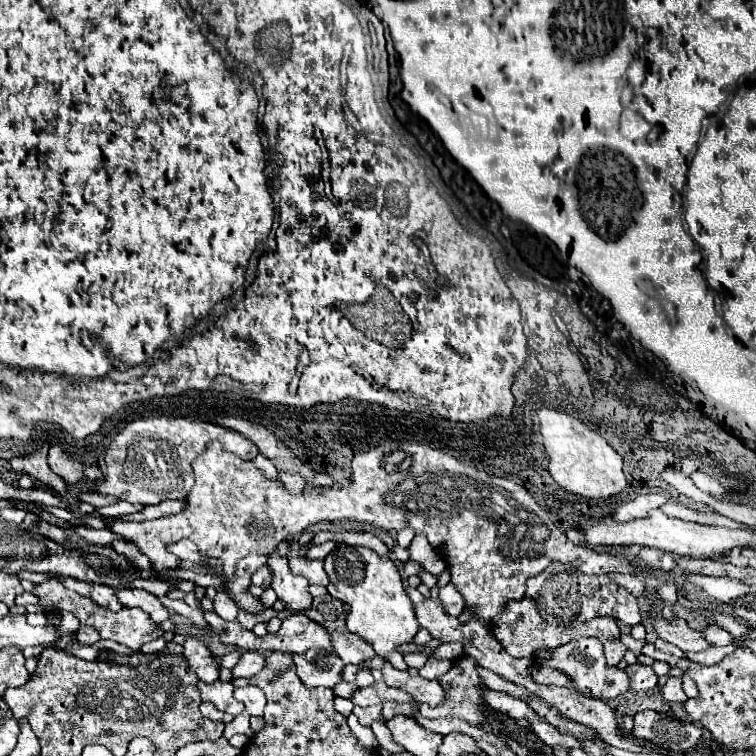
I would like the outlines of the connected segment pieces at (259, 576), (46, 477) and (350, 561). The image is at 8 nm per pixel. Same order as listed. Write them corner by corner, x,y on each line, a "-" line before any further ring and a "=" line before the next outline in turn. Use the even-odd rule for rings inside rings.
263,566
263,568
259,568
259,570
253,574
253,584
255,584
255,586
269,588
269,586
271,586
271,580
273,580
273,570
271,570
269,566
=
43,444
35,454
23,456
23,458
13,458
11,460
13,470
29,474
33,480
37,480
41,486
51,488
55,494
59,494
61,498
67,496
67,486
65,482
51,472
49,464
47,464
47,444
=
339,544
325,558
325,570
329,574
327,592
333,598
351,606
351,612
347,616
347,628
353,634
361,636
367,644
371,644
377,656
389,658
387,662
391,662
393,668
407,670
403,656
395,648
403,642
411,642
419,630
419,624
415,620
415,610
407,592
403,590
399,570
393,560
381,558
377,552
365,546

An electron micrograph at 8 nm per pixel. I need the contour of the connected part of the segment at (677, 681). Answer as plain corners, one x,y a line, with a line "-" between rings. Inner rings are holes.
669,676
667,684
661,688
661,696
665,702
685,702
687,696
683,692
683,686
681,686
681,678
675,678
675,676

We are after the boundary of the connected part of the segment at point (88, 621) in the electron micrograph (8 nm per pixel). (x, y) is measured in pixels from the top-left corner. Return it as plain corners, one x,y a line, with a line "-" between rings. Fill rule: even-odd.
43,582
43,584
37,584
35,590
33,590
33,594
39,596
39,604
41,604
41,606
57,606
57,608
61,608
61,610
67,610
67,612
75,614
83,626
93,626
93,628
97,628
103,640
105,640
105,638
111,638
111,640
115,640
115,642
119,642
119,644
129,646
133,652
139,652
139,648
141,648
145,642
151,642
151,640
155,640
157,636
163,634
163,632
157,628
157,624
151,622
151,618
149,618
143,610
139,610
139,608
121,608
119,612
111,612
111,610
107,610
107,608
95,604
93,600
89,600
89,598
85,598
85,596
79,596
79,594
75,594
75,592
71,592
71,590
67,590
67,588
65,588
63,584
59,584
59,582

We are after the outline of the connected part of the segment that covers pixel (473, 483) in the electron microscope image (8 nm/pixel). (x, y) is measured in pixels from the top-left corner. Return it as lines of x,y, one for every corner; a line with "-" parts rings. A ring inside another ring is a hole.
211,442
209,448
193,462
195,486
185,498
185,508
179,514
165,516
149,522
113,522
109,530
121,538
133,542
149,560
153,572
169,572
181,568
181,560
169,552
169,546
179,542
181,538
189,538
197,544
199,554
209,560
215,558
221,564
211,566
213,572
223,574
225,578
235,578
239,558
249,554
271,554
281,540
291,540
307,530
315,522
331,520
331,522
361,522
371,524
383,532
395,532
395,528
413,528
417,534
427,536
429,544
445,554
445,562
451,570
451,584
465,600
465,610
471,612
473,618
491,622
497,614
503,612
507,602
525,598
525,582
527,578
543,572
551,562
563,562
577,568
579,574
607,574
607,572
623,572
635,574
635,566
619,556
611,556
607,552
595,552
591,548
583,548
573,544
563,530
555,526
549,512
545,512
525,490
525,486
509,480
491,476
473,466
459,462
457,458
433,450
425,444
417,442
399,442
399,444
383,444
371,448
369,452
359,452
353,458
353,480
343,488
307,488
303,494
289,494
281,482
267,480
251,462
237,458
221,448
219,442
-
531,530
543,530
543,542
537,542
531,536

